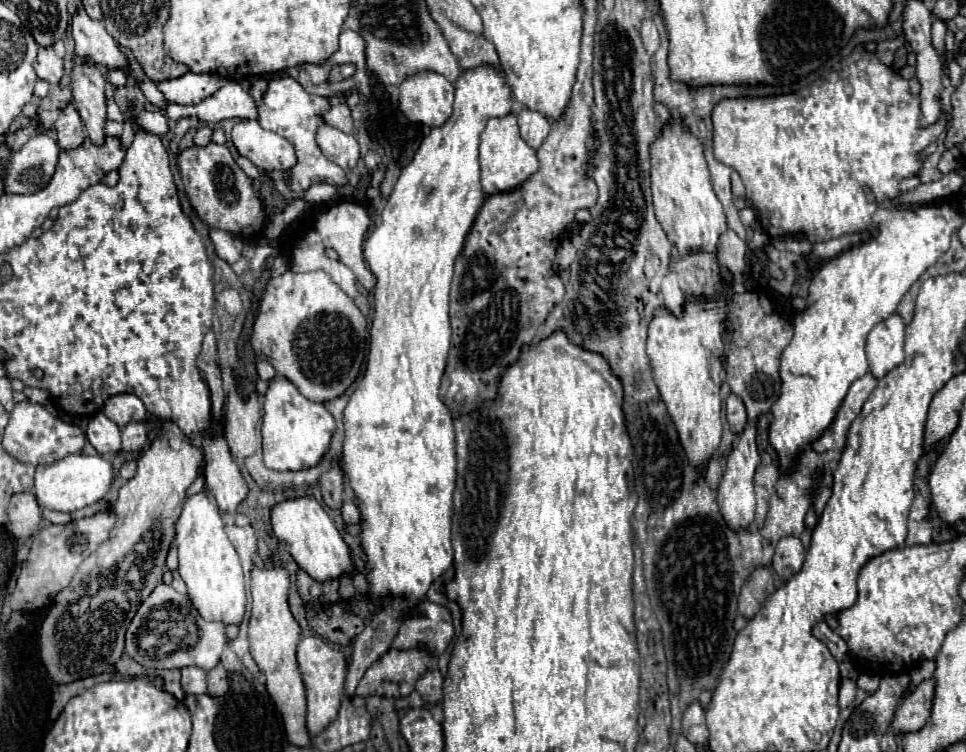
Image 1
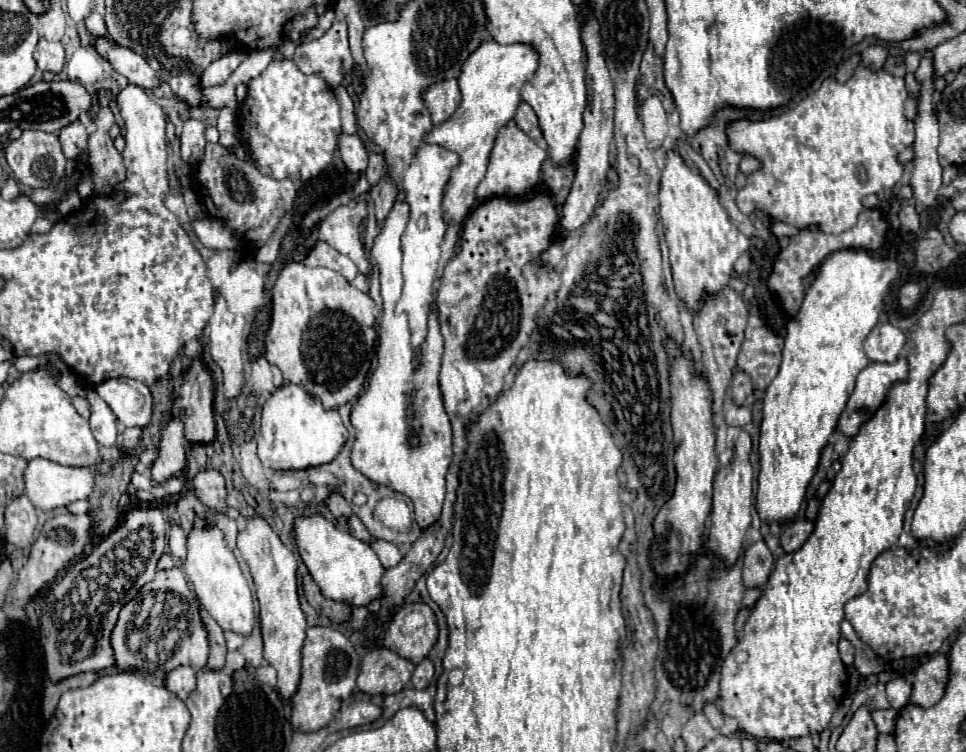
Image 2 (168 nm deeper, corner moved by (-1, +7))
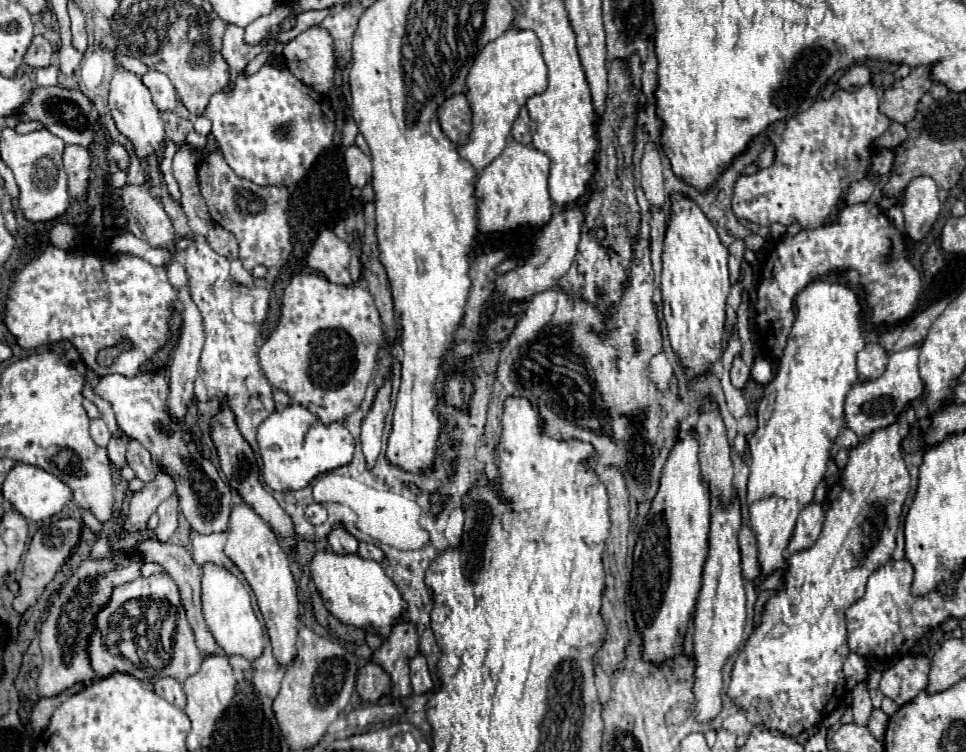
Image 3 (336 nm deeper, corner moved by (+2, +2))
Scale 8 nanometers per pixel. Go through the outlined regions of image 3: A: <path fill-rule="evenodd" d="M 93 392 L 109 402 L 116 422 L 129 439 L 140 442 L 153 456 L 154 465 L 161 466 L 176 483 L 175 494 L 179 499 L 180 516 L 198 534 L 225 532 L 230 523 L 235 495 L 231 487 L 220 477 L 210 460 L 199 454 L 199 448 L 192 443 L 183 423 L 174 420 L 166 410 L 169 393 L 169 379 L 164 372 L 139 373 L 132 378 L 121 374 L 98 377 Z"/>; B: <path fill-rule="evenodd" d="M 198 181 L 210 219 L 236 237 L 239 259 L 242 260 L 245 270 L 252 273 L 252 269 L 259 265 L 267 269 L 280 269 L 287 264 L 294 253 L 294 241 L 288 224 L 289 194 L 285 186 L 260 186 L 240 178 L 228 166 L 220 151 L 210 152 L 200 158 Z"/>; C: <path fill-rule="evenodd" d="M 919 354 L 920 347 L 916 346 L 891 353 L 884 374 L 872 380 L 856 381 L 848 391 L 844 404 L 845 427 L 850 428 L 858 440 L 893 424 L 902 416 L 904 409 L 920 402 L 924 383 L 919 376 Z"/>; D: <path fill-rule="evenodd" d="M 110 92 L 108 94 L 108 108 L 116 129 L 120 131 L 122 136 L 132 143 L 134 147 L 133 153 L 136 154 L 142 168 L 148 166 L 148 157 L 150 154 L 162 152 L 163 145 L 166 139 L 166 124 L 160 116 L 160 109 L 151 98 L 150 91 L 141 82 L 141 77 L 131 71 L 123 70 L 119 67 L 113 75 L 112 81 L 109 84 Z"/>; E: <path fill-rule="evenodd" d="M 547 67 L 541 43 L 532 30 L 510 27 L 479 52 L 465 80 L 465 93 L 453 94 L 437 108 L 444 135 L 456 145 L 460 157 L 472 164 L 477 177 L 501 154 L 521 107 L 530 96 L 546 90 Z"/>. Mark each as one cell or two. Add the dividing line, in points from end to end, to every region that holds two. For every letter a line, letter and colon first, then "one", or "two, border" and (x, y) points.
A: one
B: one
C: one
D: one
E: two, border (465, 93), (470, 111), (470, 129), (467, 133), (466, 141), (456, 145)

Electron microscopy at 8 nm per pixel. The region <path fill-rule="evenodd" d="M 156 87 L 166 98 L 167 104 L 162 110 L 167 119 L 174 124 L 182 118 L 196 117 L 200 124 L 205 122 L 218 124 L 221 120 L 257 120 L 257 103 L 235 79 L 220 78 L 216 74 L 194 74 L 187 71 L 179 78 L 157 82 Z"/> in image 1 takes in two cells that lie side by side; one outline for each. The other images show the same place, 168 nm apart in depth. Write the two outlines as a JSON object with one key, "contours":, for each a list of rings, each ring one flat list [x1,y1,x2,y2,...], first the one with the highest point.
{"contours":[[[187,71,179,78,157,82,156,87,162,92,167,102,177,104,198,104,218,91,227,79,220,78,216,74,194,74]],[[227,79,218,91,203,98,198,104,167,102,162,111,172,124,189,117,196,117,200,124,207,122,210,125,228,118,237,120,258,118,257,103,253,102,247,89,235,79]]]}

